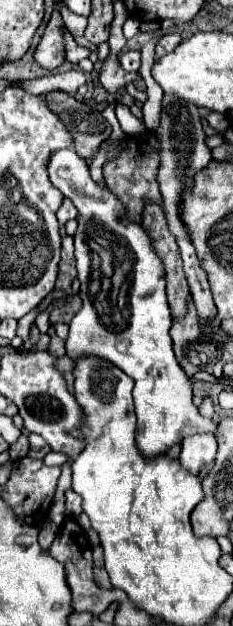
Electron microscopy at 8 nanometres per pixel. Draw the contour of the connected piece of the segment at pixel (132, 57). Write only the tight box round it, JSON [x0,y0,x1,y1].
[120,50,140,72]

